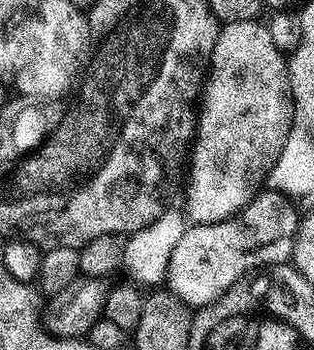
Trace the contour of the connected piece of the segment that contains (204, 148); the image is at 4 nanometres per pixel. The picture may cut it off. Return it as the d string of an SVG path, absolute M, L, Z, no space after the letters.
M261 21L252 22L228 22L218 31L218 39L214 45L214 51L210 57L208 73L204 79L204 85L200 95L200 109L196 114L196 129L192 149L188 154L188 178L190 183L186 186L186 214L194 224L205 224L207 222L224 222L227 218L234 217L247 206L254 195L263 189L266 173L276 164L284 144L288 140L290 131L290 115L292 113L292 103L288 97L288 62L282 53L272 44L272 36L268 36L268 28Z

